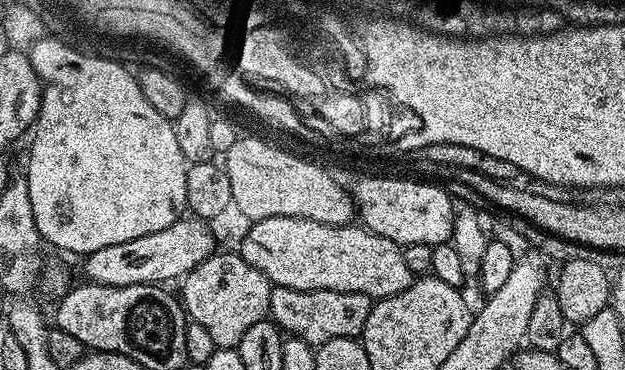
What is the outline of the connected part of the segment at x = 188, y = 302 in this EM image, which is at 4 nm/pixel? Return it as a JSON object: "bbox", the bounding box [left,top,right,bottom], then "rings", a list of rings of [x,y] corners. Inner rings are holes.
{"bbox":[179,251,271,348],"rings":[[[215,251],[203,263],[191,269],[181,285],[179,299],[188,319],[192,323],[194,320],[214,340],[212,343],[216,347],[236,348],[248,328],[269,316],[271,285],[268,278],[236,251]]]}

